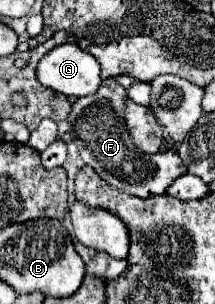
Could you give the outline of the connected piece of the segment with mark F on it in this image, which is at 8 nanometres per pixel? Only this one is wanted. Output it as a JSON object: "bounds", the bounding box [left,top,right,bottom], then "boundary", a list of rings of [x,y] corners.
{"bounds":[70,79,188,199],"boundary":[[[114,79],[102,81],[102,89],[98,89],[96,95],[82,97],[72,105],[70,133],[74,137],[74,143],[78,145],[82,161],[90,165],[106,181],[106,185],[142,199],[162,195],[178,177],[188,173],[186,165],[176,151],[146,155],[142,149],[132,145],[124,117],[126,99],[128,93],[122,85],[118,85]]]}

